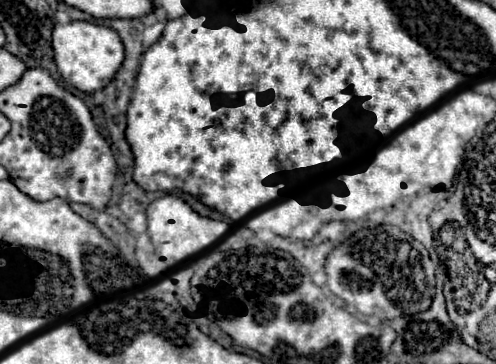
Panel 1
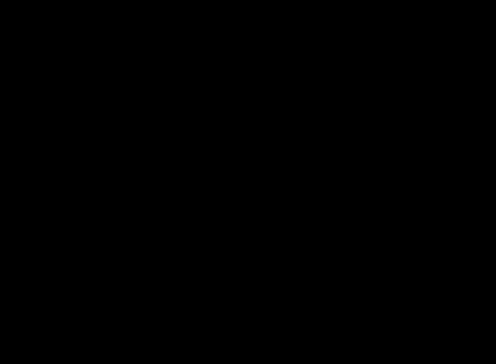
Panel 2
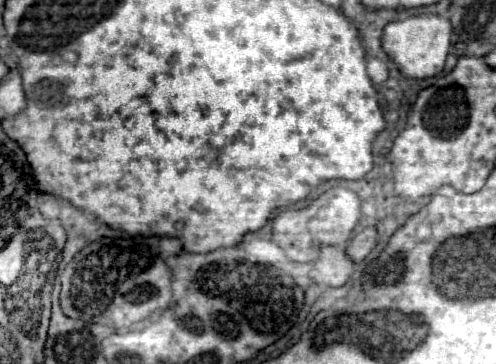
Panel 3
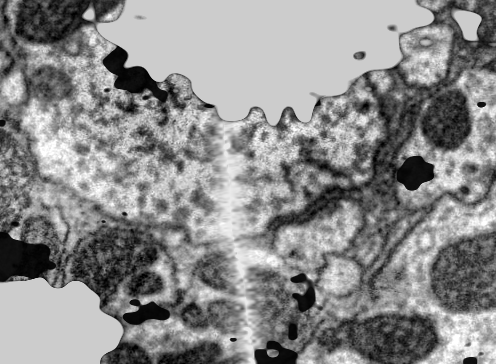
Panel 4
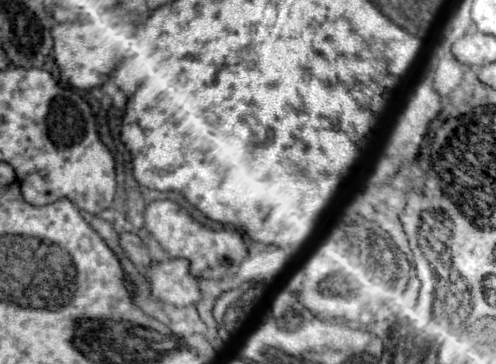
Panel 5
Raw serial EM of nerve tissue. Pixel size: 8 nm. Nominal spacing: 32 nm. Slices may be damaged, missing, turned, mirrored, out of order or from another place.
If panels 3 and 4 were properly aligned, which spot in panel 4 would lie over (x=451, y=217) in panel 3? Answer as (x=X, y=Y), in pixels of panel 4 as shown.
(x=452, y=226)

